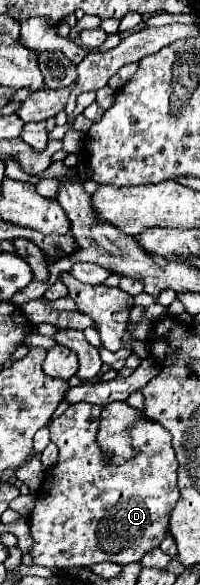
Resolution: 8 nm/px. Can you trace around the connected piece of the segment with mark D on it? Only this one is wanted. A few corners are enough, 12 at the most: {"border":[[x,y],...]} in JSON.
{"border":[[102,406],[50,422],[60,458],[28,516],[34,564],[130,564],[178,504],[170,432],[104,466]]}

